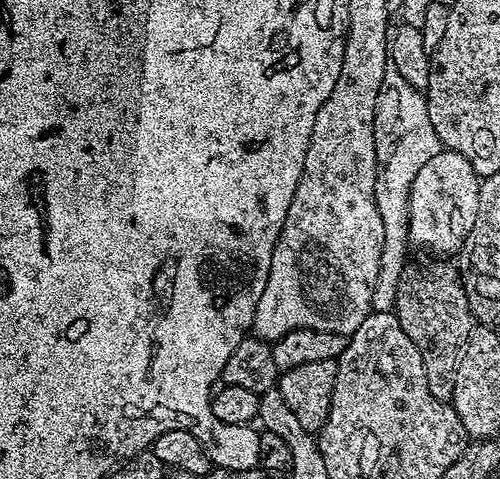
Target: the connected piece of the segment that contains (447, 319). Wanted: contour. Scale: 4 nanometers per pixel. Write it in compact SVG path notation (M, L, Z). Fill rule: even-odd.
M427 265L424 269L408 268L399 279L393 312L401 323L405 335L409 335L417 351L421 351L421 359L425 363L429 379L429 391L433 391L433 395L439 401L450 402L453 387L457 387L459 358L463 356L463 349L467 345L467 340L471 338L473 328L471 305L467 302L467 293L463 289L462 280L457 276L456 266L455 269L451 265Z

